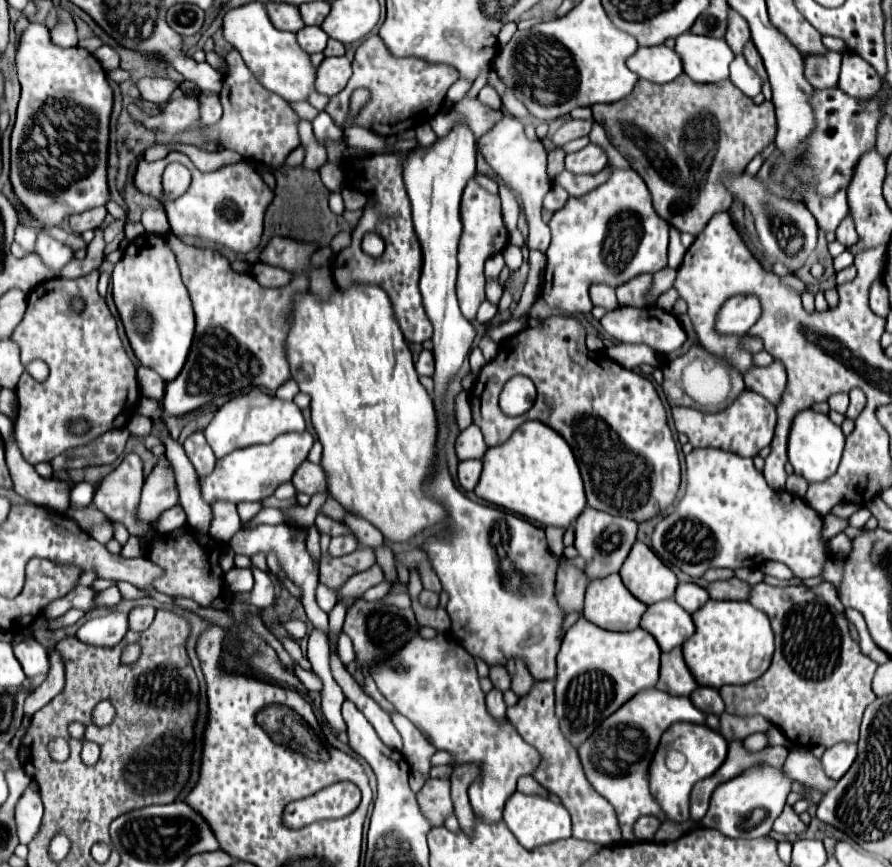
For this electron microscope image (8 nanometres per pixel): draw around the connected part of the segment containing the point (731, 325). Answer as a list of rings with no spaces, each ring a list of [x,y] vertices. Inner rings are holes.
[[[736,295],[730,297],[716,319],[716,329],[724,335],[742,335],[760,319],[762,307],[756,295]]]

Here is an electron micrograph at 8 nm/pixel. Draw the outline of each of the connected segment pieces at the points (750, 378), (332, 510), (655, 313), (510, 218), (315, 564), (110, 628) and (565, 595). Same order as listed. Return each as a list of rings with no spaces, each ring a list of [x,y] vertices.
[[[774,361],[770,367],[756,367],[744,377],[744,383],[746,383],[746,389],[756,391],[776,407],[786,389],[784,365],[780,361]]]
[[[328,497],[326,503],[322,505],[322,513],[328,515],[328,517],[332,517],[332,519],[338,519],[338,521],[342,521],[342,517],[344,517],[344,509],[342,509],[342,505],[340,505],[338,501],[334,501],[332,497]]]
[[[618,307],[614,311],[608,311],[602,319],[600,319],[602,327],[606,329],[606,333],[610,333],[614,339],[618,339],[620,343],[628,343],[628,345],[648,345],[652,347],[656,353],[668,357],[674,351],[680,351],[680,347],[684,345],[684,329],[680,327],[678,319],[658,307],[644,307],[644,309],[636,309],[636,307]]]
[[[500,185],[500,199],[502,199],[502,217],[504,217],[504,225],[506,229],[512,233],[516,229],[518,223],[518,215],[520,215],[520,205],[516,201],[516,195],[512,191],[508,191],[508,187]]]
[[[280,523],[280,525],[258,525],[252,531],[238,531],[230,539],[230,547],[234,549],[234,553],[246,555],[246,557],[254,557],[256,553],[264,553],[264,555],[274,553],[276,559],[278,559],[278,565],[280,565],[280,569],[284,573],[284,577],[288,581],[292,581],[300,589],[300,593],[302,593],[302,605],[304,605],[306,615],[312,621],[312,625],[318,627],[318,629],[324,629],[328,633],[328,615],[316,603],[316,587],[318,587],[320,561],[316,561],[310,555],[308,547],[306,547],[306,529],[302,529],[302,527],[292,529],[286,523]]]
[[[112,609],[110,613],[102,617],[94,617],[86,621],[78,629],[78,639],[90,645],[100,645],[100,647],[112,647],[122,641],[122,637],[128,631],[128,613],[120,609]]]
[[[562,565],[558,569],[556,601],[558,601],[560,609],[564,611],[564,615],[568,615],[568,613],[580,613],[582,615],[586,585],[588,585],[588,579],[586,579],[584,571],[570,567],[570,565]]]

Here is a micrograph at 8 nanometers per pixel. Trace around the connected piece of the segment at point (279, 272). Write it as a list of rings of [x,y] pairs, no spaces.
[[[256,263],[250,273],[262,287],[282,287],[292,277],[288,271],[284,271],[280,267],[272,267],[268,263]]]

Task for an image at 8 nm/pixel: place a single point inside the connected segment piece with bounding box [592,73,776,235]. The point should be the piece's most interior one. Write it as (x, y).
(682, 137)

